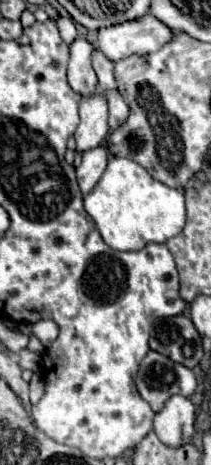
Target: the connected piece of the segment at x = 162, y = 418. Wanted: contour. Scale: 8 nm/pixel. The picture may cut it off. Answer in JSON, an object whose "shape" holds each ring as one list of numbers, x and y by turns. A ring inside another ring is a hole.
{"shape":[[174,396,166,402,162,412,154,416,154,432,160,442,170,448,182,448,192,442,194,436,194,404,188,398]]}

